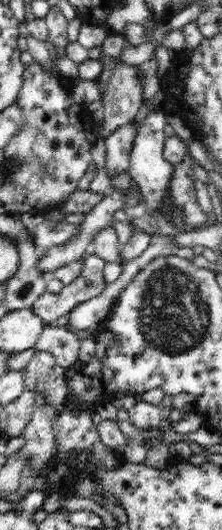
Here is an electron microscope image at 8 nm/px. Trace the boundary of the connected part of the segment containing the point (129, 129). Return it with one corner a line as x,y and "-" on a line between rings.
132,123
125,124
115,130
109,138
104,139
104,171
107,178
117,178
128,172
136,128

